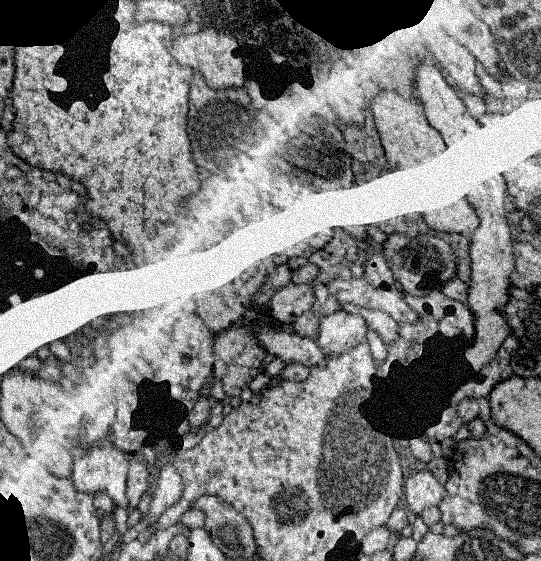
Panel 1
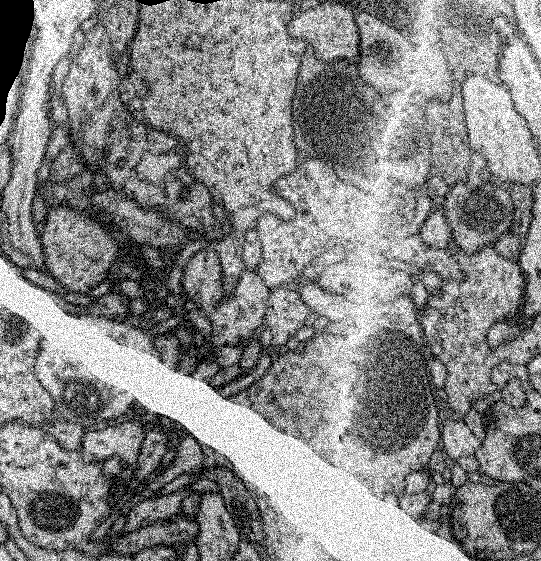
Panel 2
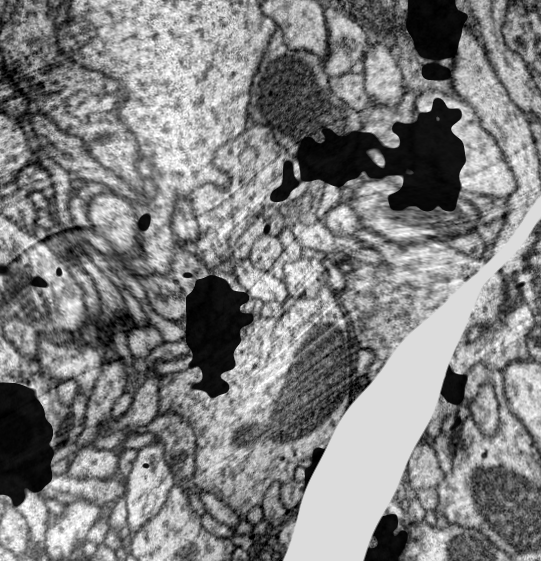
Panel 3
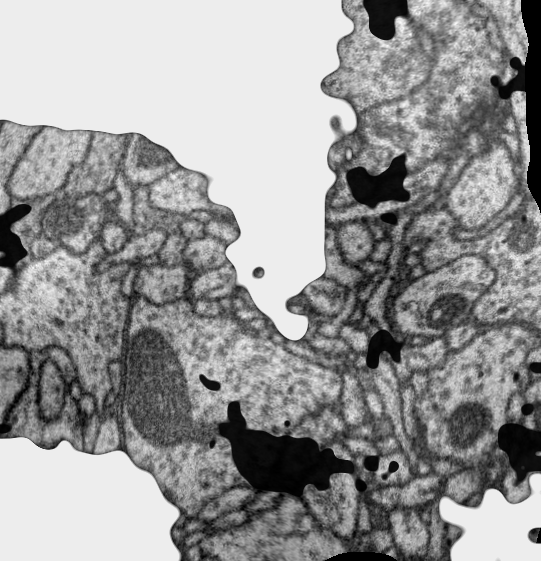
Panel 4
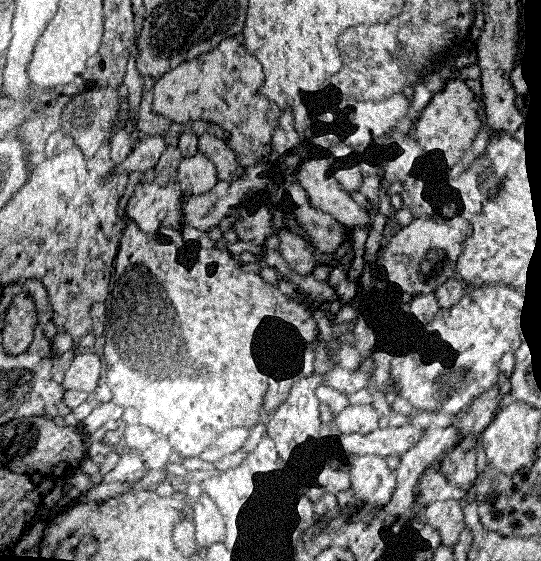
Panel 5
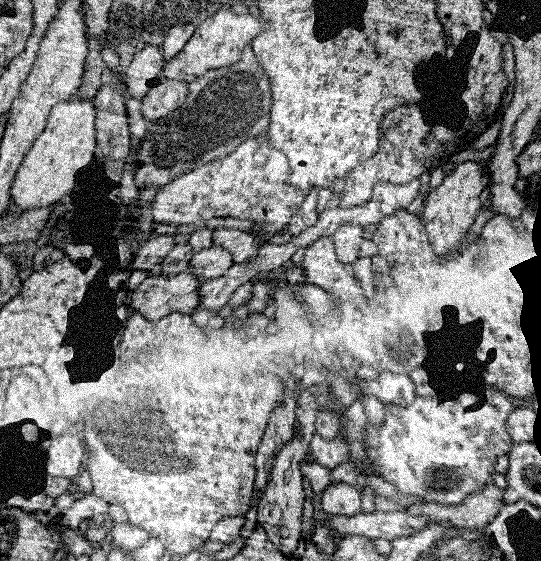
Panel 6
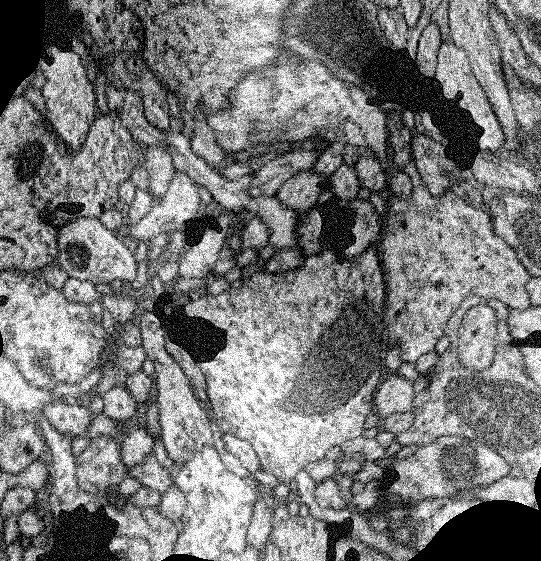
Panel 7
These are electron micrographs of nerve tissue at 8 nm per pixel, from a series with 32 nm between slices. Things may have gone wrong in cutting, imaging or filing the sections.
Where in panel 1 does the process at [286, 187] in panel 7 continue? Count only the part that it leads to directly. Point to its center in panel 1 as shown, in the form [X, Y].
[290, 301]

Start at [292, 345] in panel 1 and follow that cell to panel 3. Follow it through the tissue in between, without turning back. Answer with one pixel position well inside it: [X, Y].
[259, 285]

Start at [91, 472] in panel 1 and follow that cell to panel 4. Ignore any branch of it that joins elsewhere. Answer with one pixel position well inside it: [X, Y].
[431, 354]

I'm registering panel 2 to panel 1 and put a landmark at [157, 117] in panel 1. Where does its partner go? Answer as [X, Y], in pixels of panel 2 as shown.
[267, 94]

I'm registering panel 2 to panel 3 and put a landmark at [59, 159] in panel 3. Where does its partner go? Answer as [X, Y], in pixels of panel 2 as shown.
[148, 239]

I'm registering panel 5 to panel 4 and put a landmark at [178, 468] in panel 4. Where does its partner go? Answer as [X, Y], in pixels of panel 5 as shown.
[176, 404]

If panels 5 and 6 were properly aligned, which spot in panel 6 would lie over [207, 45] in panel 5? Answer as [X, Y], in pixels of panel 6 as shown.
[219, 151]

